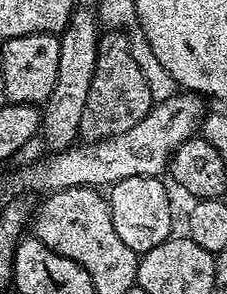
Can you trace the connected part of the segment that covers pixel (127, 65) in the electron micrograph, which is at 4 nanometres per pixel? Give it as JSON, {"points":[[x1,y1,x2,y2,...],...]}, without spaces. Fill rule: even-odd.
{"points":[[102,31,97,41,95,74,91,78,91,90,87,90,87,103,83,109,81,136,92,142,123,134,123,130,131,130,135,122,143,119,153,109,154,103,147,78,143,78,143,70,139,70,135,58,131,58,128,35,124,31]]}

